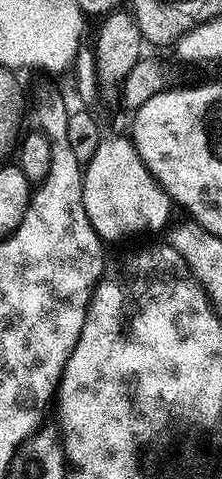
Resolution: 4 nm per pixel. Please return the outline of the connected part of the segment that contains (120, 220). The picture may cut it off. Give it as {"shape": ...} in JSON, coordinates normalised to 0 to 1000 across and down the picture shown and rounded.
{"shape":[[[568,282],[459,286],[374,353],[378,434],[396,459],[473,507],[649,484],[703,484],[766,459],[784,428],[712,378],[631,334],[599,294]]]}

